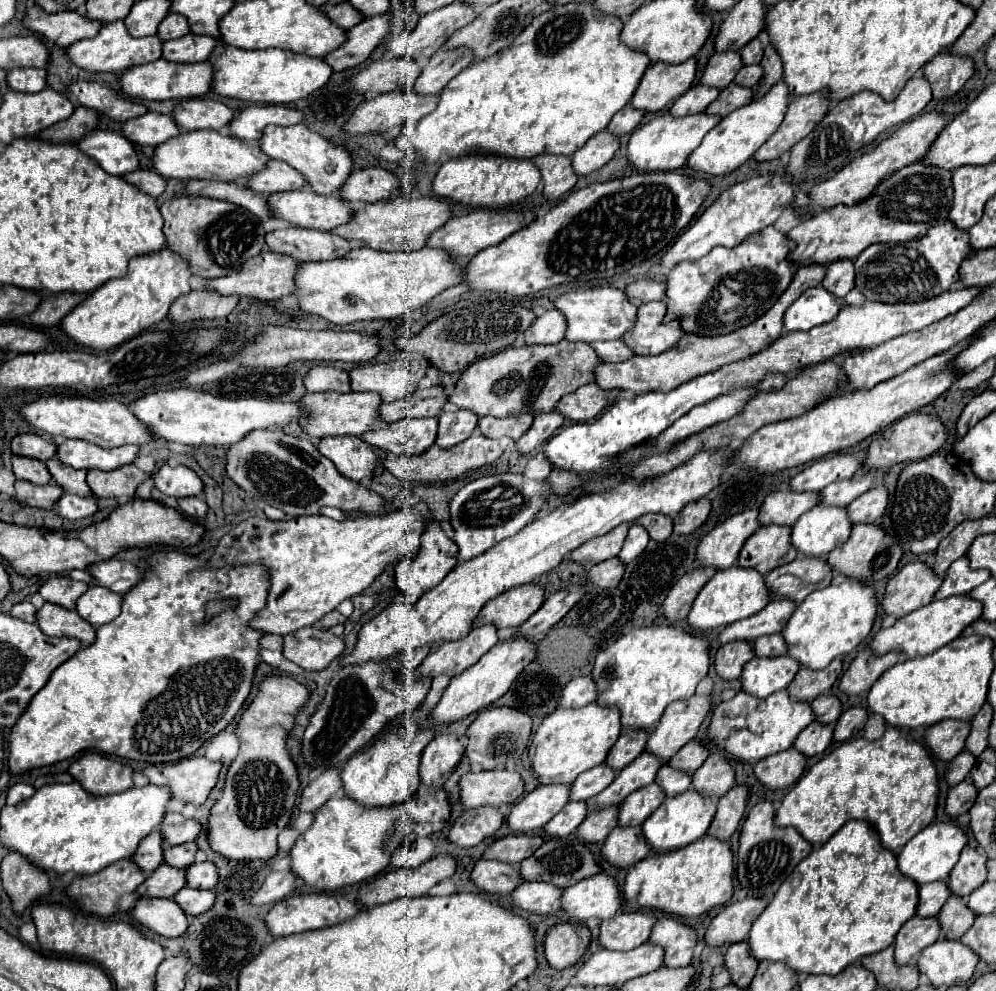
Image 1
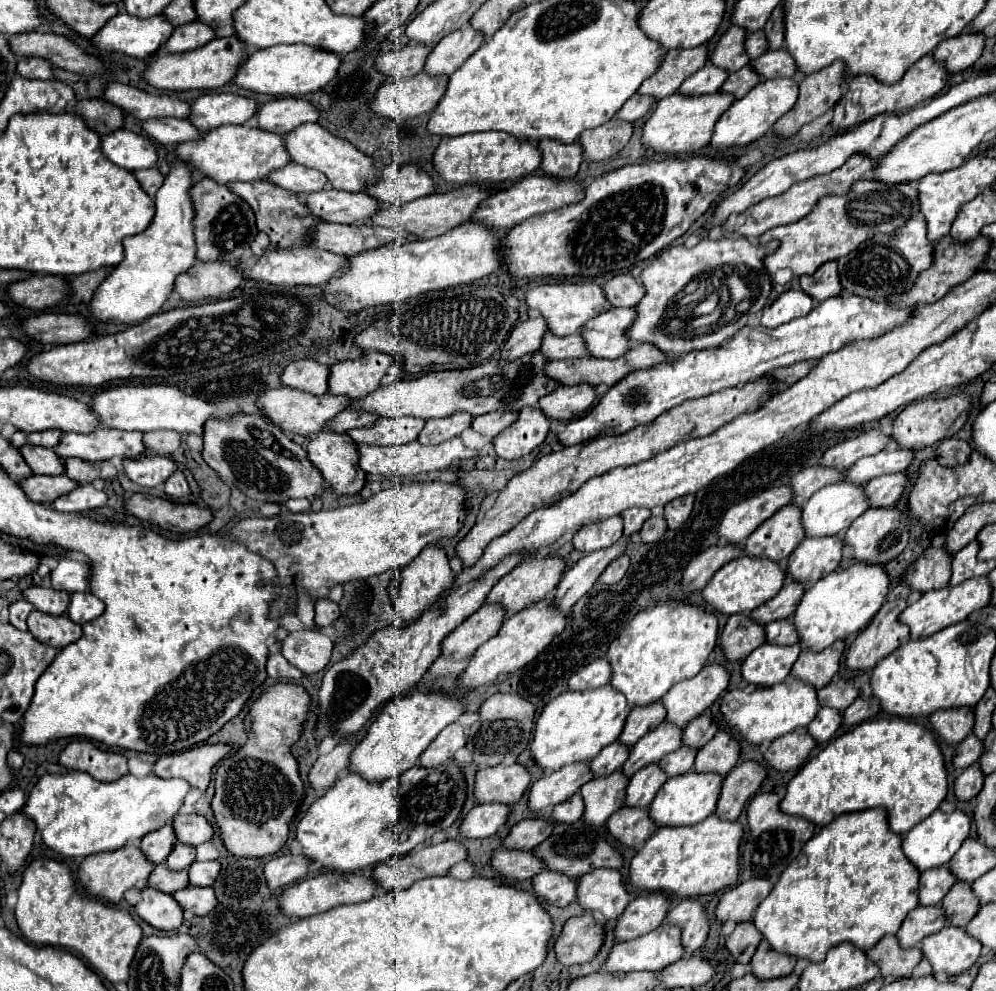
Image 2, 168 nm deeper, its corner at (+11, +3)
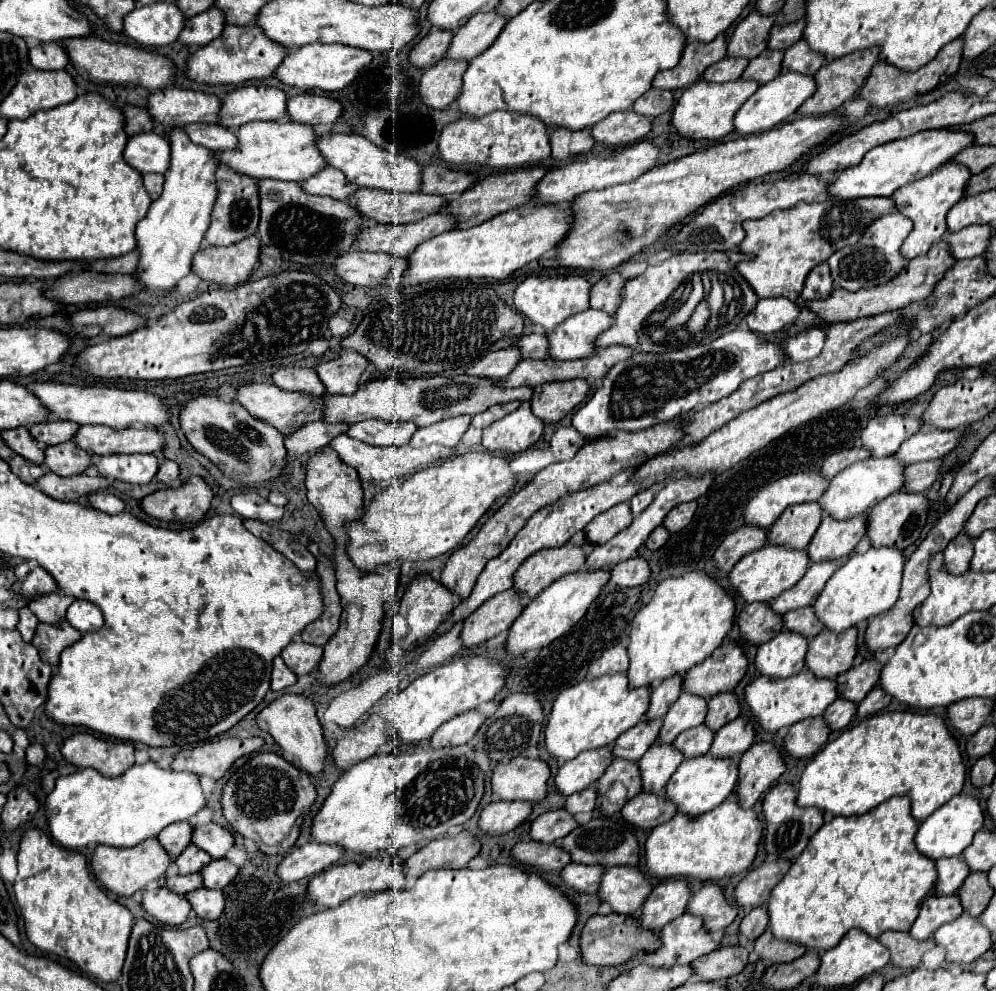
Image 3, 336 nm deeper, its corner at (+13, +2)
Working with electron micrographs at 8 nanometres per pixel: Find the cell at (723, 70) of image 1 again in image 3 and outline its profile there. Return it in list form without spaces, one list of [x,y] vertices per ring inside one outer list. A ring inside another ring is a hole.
[[[750,12],[738,26],[734,28],[728,40],[728,58],[746,58],[752,60],[760,52],[766,50],[768,32],[774,24],[776,16],[760,16],[758,12]]]

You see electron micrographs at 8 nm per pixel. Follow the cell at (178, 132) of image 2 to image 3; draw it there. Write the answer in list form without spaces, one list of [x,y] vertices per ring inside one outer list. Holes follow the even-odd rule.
[[[188,124],[184,132],[194,144],[210,150],[228,150],[236,146],[236,136],[218,124]]]

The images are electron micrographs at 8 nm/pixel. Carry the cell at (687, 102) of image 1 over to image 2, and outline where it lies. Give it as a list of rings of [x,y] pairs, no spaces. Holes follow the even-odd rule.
[[[706,65],[706,67],[702,67],[700,71],[696,71],[694,75],[690,75],[682,83],[680,93],[684,93],[684,95],[716,93],[726,79],[728,79],[728,71],[726,69],[720,69],[716,65]]]

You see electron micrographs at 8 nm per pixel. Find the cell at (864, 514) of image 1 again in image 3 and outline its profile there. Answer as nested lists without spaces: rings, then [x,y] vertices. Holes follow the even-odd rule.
[[[932,460],[932,462],[918,462],[912,466],[904,468],[904,484],[902,484],[902,492],[926,492],[934,480],[940,474],[940,460]]]

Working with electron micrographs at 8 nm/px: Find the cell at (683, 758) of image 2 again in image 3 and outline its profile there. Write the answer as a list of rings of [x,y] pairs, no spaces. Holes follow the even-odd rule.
[[[704,724],[702,726],[696,726],[696,728],[690,728],[690,730],[684,730],[674,742],[672,746],[676,750],[680,750],[684,754],[684,758],[696,758],[696,756],[702,756],[710,750],[710,744],[714,740],[714,732],[710,732]]]

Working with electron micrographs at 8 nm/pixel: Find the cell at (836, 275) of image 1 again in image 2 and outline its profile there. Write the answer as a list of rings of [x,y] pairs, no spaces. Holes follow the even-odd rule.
[[[836,261],[826,263],[826,267],[818,267],[814,275],[806,275],[800,279],[800,289],[810,295],[814,301],[824,301],[836,297],[840,293],[840,279],[836,273]]]

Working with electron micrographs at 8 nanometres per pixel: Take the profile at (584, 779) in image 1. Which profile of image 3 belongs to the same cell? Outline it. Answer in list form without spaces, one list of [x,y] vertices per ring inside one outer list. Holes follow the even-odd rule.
[[[652,720],[652,722],[640,722],[630,730],[626,730],[622,736],[618,736],[618,740],[612,746],[614,758],[638,762],[644,756],[644,752],[654,744],[660,726],[662,720]]]

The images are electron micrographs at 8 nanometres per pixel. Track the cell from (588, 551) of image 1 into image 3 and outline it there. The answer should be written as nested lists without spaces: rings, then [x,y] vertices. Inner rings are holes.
[[[622,502],[612,506],[610,510],[598,514],[586,528],[586,538],[590,544],[604,544],[608,540],[612,540],[618,532],[622,532],[626,526],[630,526],[632,522],[632,512],[630,512],[630,504]]]

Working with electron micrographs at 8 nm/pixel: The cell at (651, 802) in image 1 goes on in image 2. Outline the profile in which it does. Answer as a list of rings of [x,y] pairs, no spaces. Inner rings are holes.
[[[658,763],[642,767],[640,771],[636,771],[630,777],[630,785],[626,789],[626,793],[628,793],[626,795],[626,805],[648,807],[654,801],[658,789],[664,785],[666,779],[668,779],[668,775],[662,773]]]

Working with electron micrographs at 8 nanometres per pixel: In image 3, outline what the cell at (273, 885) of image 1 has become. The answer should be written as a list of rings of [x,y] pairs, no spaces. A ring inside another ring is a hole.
[[[308,842],[300,848],[294,848],[288,856],[284,856],[276,868],[276,874],[284,882],[310,878],[326,870],[330,864],[338,862],[342,856],[344,856],[344,850],[340,846]]]

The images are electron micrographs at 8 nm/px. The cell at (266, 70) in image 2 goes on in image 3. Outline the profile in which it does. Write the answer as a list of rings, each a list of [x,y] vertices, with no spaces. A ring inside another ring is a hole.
[[[306,44],[286,54],[286,60],[280,62],[276,74],[272,74],[278,82],[286,86],[294,86],[300,90],[314,90],[320,88],[324,92],[334,92],[348,86],[358,72],[370,64],[372,56],[366,50],[344,46],[344,44]]]

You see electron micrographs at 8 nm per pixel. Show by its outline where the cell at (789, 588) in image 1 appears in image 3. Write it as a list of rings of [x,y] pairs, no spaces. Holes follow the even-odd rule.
[[[824,516],[806,552],[812,562],[824,560],[840,562],[852,554],[852,550],[856,548],[856,544],[864,534],[866,534],[866,516],[856,516],[844,522]]]

